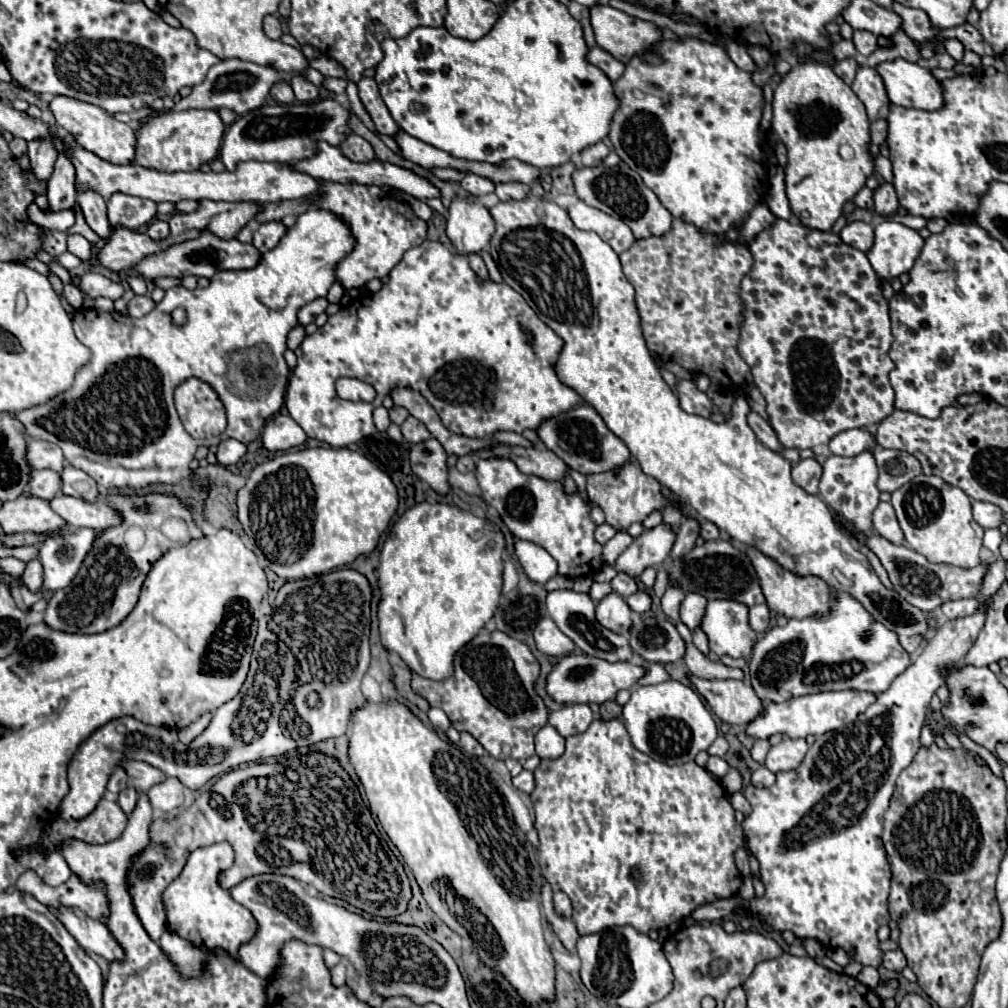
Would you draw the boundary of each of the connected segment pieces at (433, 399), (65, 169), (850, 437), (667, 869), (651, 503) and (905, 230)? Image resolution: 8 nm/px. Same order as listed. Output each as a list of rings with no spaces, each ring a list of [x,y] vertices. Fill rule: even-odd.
[[[424,241],[418,247],[412,247],[410,251],[404,253],[402,261],[390,271],[390,281],[388,285],[384,285],[380,291],[372,293],[372,295],[364,295],[356,297],[348,307],[342,307],[336,315],[330,315],[328,323],[324,327],[320,327],[314,335],[306,335],[304,341],[298,345],[296,349],[296,357],[298,357],[298,365],[290,375],[290,383],[288,383],[288,391],[286,391],[286,407],[292,415],[292,419],[304,429],[304,433],[312,439],[320,439],[326,441],[332,447],[348,447],[352,443],[358,443],[360,439],[376,433],[374,421],[372,421],[372,409],[382,405],[382,399],[386,395],[390,395],[390,391],[394,387],[412,387],[416,391],[420,391],[428,403],[436,409],[436,413],[440,415],[442,423],[446,429],[450,429],[452,433],[458,435],[466,435],[466,437],[476,437],[476,439],[484,439],[496,431],[514,431],[514,433],[522,433],[524,429],[538,429],[542,421],[546,421],[548,417],[556,417],[560,413],[566,413],[568,409],[574,409],[582,403],[582,397],[568,385],[564,385],[558,375],[556,375],[556,361],[560,355],[560,349],[564,347],[564,341],[548,327],[544,325],[538,315],[530,309],[530,305],[524,301],[524,297],[514,291],[510,285],[506,283],[494,283],[492,279],[488,281],[480,281],[480,277],[476,277],[476,273],[470,269],[468,265],[468,257],[460,255],[454,249],[454,255],[450,249],[446,249],[442,243],[436,241]],[[338,377],[356,377],[364,383],[370,383],[376,389],[376,399],[372,403],[366,401],[342,401],[336,397],[336,389],[334,383]]]
[[[60,153],[54,173],[48,181],[48,203],[52,211],[72,210],[76,207],[74,179],[76,171],[72,169],[72,161],[68,161],[66,153]]]
[[[848,429],[832,437],[830,441],[830,451],[832,455],[842,455],[842,457],[856,457],[866,449],[874,449],[876,441],[866,429]]]
[[[594,719],[588,731],[580,735],[572,735],[566,739],[566,751],[558,759],[542,759],[540,765],[534,769],[534,791],[530,793],[532,805],[534,805],[534,825],[538,831],[538,859],[542,867],[542,877],[550,883],[554,891],[564,891],[574,907],[572,921],[578,927],[580,935],[598,933],[608,927],[622,927],[632,925],[640,933],[648,933],[650,929],[666,929],[670,923],[678,923],[690,917],[692,909],[704,903],[712,903],[716,899],[726,899],[738,893],[742,885],[742,875],[736,869],[734,863],[734,851],[744,847],[744,835],[742,827],[734,819],[734,807],[730,803],[730,793],[722,785],[720,779],[712,777],[708,769],[696,765],[694,761],[688,761],[684,765],[664,765],[662,761],[656,761],[638,749],[632,749],[632,741],[628,737],[628,731],[624,729],[624,723],[620,719]]]
[[[630,461],[624,467],[608,473],[598,473],[598,475],[588,475],[588,497],[596,505],[602,507],[606,515],[606,523],[616,527],[618,531],[626,531],[628,525],[632,523],[642,523],[652,511],[662,509],[668,501],[660,493],[660,483],[654,477],[648,477],[642,473],[640,465]]]
[[[886,219],[876,225],[876,241],[868,251],[868,259],[880,279],[892,281],[912,269],[922,245],[924,239],[916,229]]]

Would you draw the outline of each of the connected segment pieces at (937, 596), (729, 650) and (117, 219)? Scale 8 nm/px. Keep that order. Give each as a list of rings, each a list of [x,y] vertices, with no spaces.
[[[842,519],[838,523],[838,527],[852,533],[852,539],[856,539],[860,545],[868,547],[880,559],[884,569],[888,571],[888,577],[890,577],[894,589],[900,593],[900,597],[906,599],[908,603],[920,607],[922,611],[932,611],[934,607],[940,607],[942,603],[952,601],[952,599],[978,597],[978,587],[986,573],[986,567],[988,567],[988,563],[996,561],[996,557],[990,557],[988,561],[984,561],[980,567],[974,567],[974,569],[960,569],[954,565],[936,565],[906,545],[892,545],[892,541],[880,537],[878,533],[870,533],[870,535],[860,533],[848,519]]]
[[[708,601],[700,629],[708,635],[710,651],[732,659],[746,659],[758,637],[748,623],[748,607],[738,601]]]
[[[114,193],[108,199],[108,221],[114,231],[116,225],[140,231],[156,217],[156,203],[152,199],[140,199],[126,193]]]

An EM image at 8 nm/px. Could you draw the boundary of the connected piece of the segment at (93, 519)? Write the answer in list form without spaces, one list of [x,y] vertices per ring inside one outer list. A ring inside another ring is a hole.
[[[56,495],[50,501],[50,507],[68,523],[68,527],[92,527],[92,529],[108,529],[112,525],[120,525],[124,517],[112,509],[104,499],[98,499],[96,503],[86,503],[76,497],[68,495]]]

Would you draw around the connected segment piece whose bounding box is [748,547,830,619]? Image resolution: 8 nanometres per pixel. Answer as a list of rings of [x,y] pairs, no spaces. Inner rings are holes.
[[[748,547],[748,557],[760,577],[760,585],[766,597],[766,603],[772,611],[782,613],[786,619],[804,619],[804,617],[822,617],[830,613],[830,595],[828,587],[818,577],[798,577],[790,571],[784,571],[774,559],[762,555],[754,547]]]

